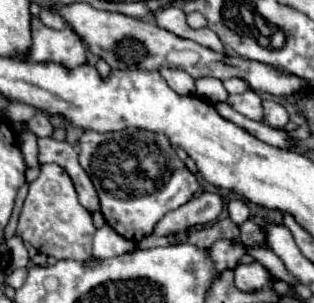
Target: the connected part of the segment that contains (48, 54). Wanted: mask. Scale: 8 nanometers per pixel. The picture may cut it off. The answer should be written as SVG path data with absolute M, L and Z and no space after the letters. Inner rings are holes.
M32 18L32 48L30 62L58 62L68 70L86 64L86 48L80 36L72 28L52 30L38 18Z

